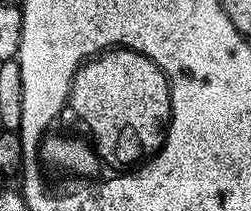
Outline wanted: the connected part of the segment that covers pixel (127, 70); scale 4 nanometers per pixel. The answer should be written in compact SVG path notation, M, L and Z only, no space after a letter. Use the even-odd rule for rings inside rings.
M109 48L106 52L100 52L97 56L92 56L86 60L77 70L77 74L71 80L71 99L69 101L70 111L75 111L75 116L91 131L91 136L95 139L93 143L94 151L104 165L116 164L116 169L123 170L128 166L138 166L151 159L160 148L163 147L163 139L167 137L167 123L171 120L171 91L167 85L165 74L155 65L145 54L135 52L131 48Z

